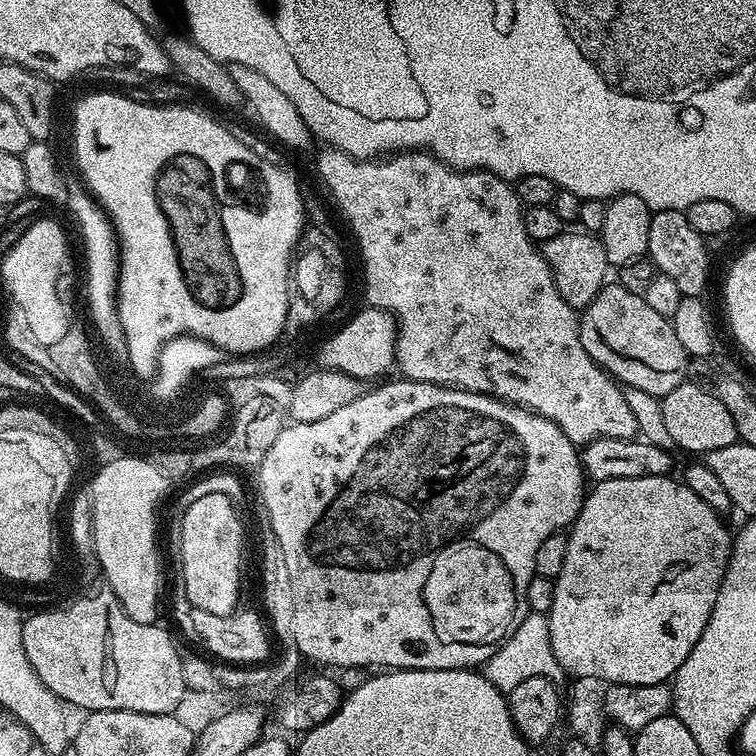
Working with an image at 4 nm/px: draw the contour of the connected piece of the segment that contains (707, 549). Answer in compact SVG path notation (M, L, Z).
M671 475L610 478L593 483L585 495L584 505L567 533L566 563L562 566L562 574L558 574L555 579L554 606L550 606L550 610L546 613L550 626L550 646L554 646L554 658L558 658L558 662L569 677L602 678L609 684L630 686L663 684L671 681L676 675L678 666L682 666L690 650L694 650L694 642L702 638L702 630L706 630L706 622L710 622L710 614L714 610L722 578L726 574L734 536L731 531L728 533L728 528L724 525L725 517L721 513L715 512L706 502L702 502L702 498L698 498L698 494L694 494L694 490L687 488L679 479L672 479Z

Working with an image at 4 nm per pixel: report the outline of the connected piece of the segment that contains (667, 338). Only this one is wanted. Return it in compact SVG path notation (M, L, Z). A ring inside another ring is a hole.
M619 282L605 283L600 293L582 309L580 337L586 354L590 354L593 362L625 389L633 388L636 392L645 392L648 396L660 398L667 389L676 388L689 379L690 357L686 350L682 350L682 342L678 342L678 334L674 334L671 319L657 314L650 306L646 306L643 296L630 293Z

